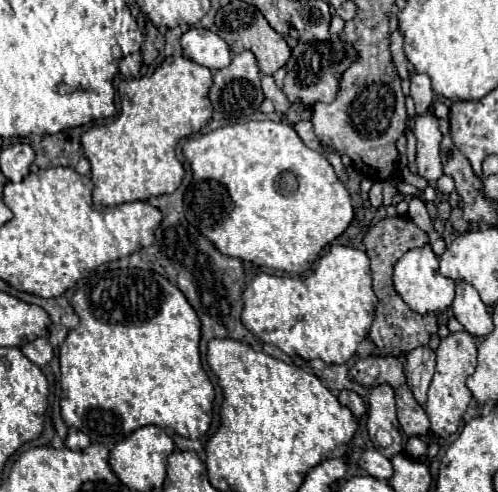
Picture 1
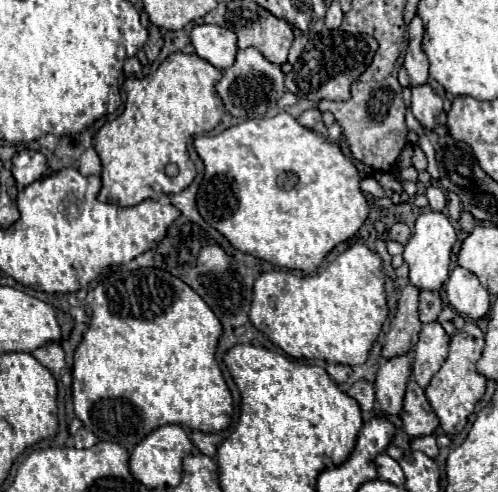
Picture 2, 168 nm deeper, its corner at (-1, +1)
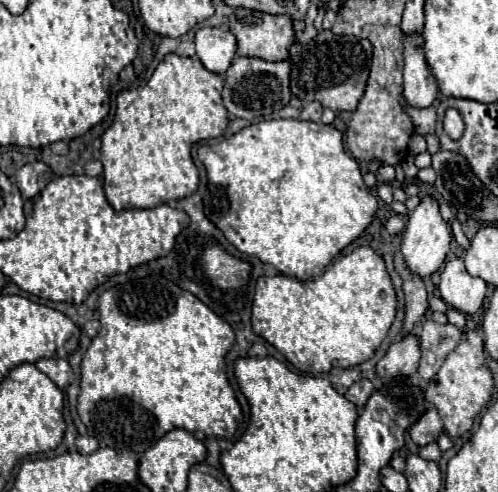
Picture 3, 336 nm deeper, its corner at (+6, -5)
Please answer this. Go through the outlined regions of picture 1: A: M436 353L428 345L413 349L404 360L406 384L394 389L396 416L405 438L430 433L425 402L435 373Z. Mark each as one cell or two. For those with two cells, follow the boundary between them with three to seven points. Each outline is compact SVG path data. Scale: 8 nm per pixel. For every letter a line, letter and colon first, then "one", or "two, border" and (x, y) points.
A: two, border (405, 384), (412, 392), (414, 398), (423, 406)

